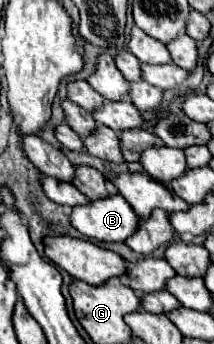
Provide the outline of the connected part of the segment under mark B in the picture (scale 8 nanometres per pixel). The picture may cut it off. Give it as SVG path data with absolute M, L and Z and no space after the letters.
M120 194L72 208L70 222L78 232L98 242L126 242L140 226L138 214Z

